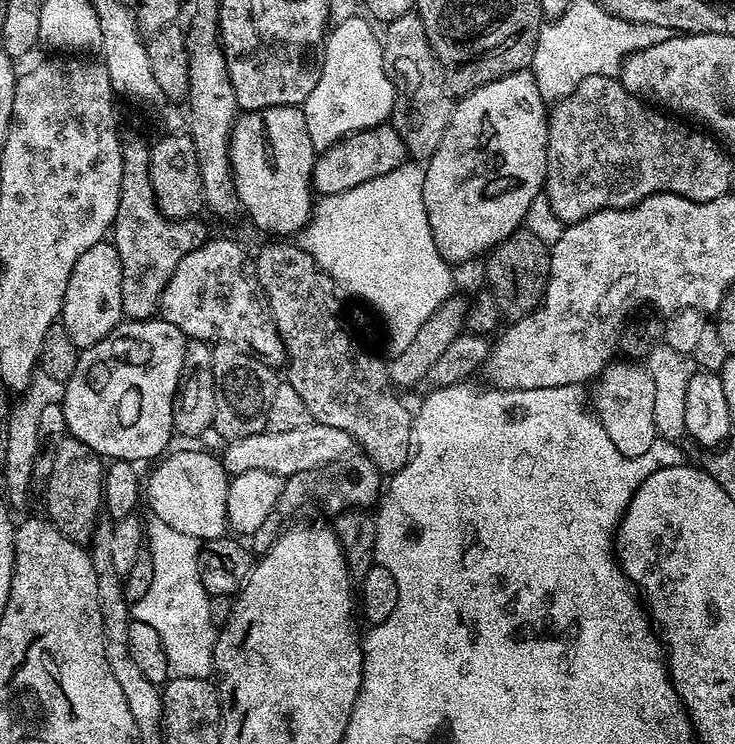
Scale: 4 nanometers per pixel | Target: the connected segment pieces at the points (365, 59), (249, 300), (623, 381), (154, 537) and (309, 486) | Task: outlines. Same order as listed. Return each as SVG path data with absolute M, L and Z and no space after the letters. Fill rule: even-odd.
M357 14L345 20L335 21L327 33L322 45L324 61L318 64L314 90L310 90L310 98L303 104L306 130L310 134L310 142L317 150L334 146L342 138L367 128L385 123L392 115L392 107L396 101L396 87L384 67L382 50L384 45L378 32L375 32L373 21L367 15Z
M209 238L202 246L190 250L170 274L166 290L160 295L159 319L178 326L188 340L202 340L209 346L227 346L245 352L276 370L285 363L284 343L278 334L260 283L256 280L253 261L240 244L232 240Z
M609 363L594 390L594 414L624 457L641 457L658 438L654 426L654 382L647 369L632 364Z
M155 518L146 524L146 550L154 562L154 578L150 581L150 590L142 594L140 600L131 605L133 620L146 622L146 626L158 630L158 638L162 638L162 647L166 649L168 671L178 678L209 679L214 672L214 646L216 645L217 625L212 625L213 597L208 595L206 586L200 577L201 541L190 534L182 534L182 530L174 530L166 522Z
M352 454L345 459L330 462L318 470L306 470L302 474L287 477L280 501L276 504L276 512L279 515L292 516L303 508L321 508L324 512L332 512L331 514L368 510L379 501L381 495L382 473L378 466L365 454Z

